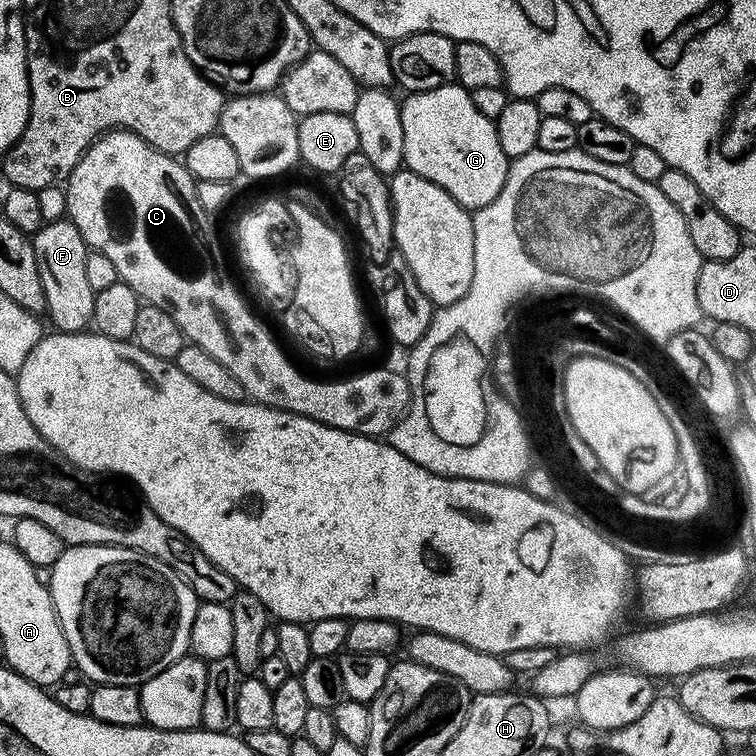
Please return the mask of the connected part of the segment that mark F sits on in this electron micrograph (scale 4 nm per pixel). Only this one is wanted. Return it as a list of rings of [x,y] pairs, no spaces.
[[[65,218],[63,220],[49,220],[31,237],[36,255],[36,269],[40,272],[40,281],[44,290],[44,305],[46,316],[52,319],[52,328],[57,332],[82,332],[92,323],[94,314],[95,292],[86,279],[86,258],[90,251],[88,244],[82,238],[78,226]]]

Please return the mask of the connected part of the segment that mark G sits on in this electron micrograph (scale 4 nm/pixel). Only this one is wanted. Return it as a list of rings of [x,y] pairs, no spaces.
[[[459,82],[403,97],[402,138],[407,171],[418,174],[446,190],[450,198],[469,210],[494,202],[508,177],[508,156],[502,154],[496,125],[486,114],[478,114],[469,89]]]

